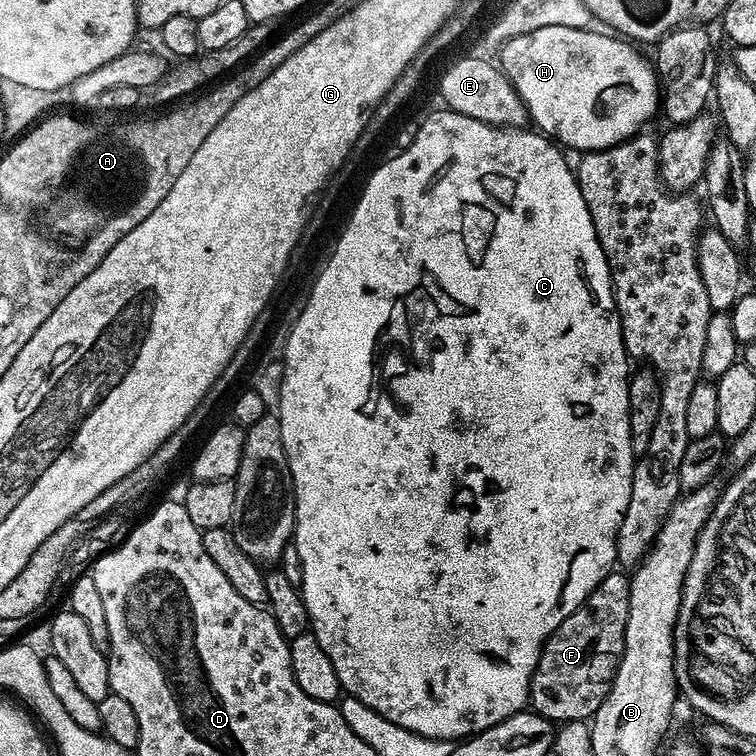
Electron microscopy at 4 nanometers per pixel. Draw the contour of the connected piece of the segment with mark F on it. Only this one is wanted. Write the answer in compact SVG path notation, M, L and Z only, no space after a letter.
M613 570L598 582L586 602L550 634L530 682L528 703L531 711L553 722L591 721L610 690L624 653L628 582L629 577L623 571Z

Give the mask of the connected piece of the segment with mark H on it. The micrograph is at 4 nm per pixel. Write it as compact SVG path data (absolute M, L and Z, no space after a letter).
M543 26L533 33L513 36L499 49L499 67L528 108L531 123L557 145L573 148L576 154L606 150L629 140L655 112L657 115L662 104L662 85L649 57L647 60L639 47L619 35L592 31L591 27Z

